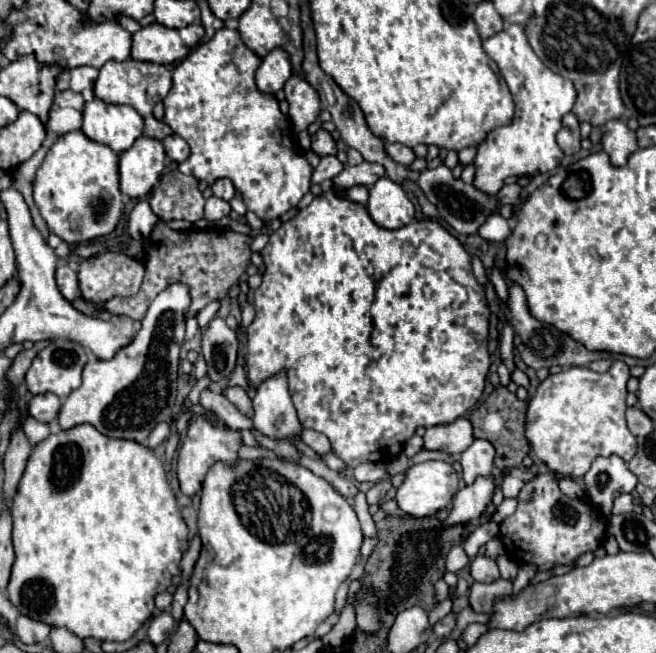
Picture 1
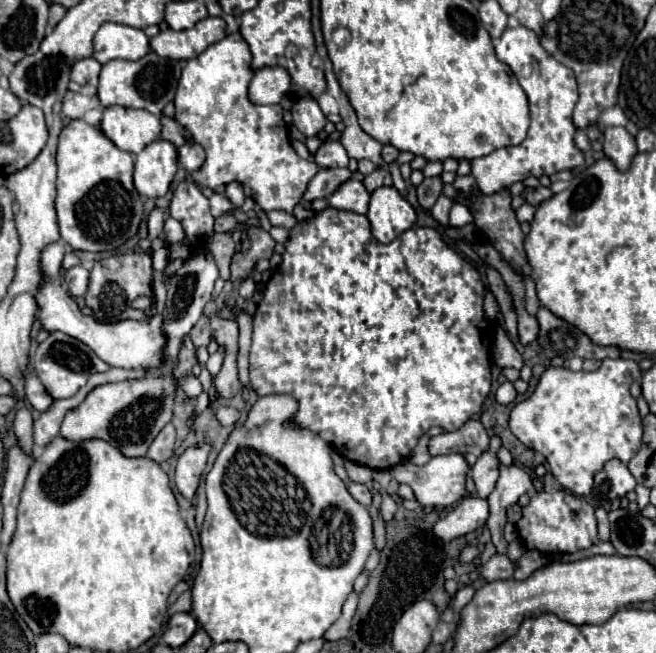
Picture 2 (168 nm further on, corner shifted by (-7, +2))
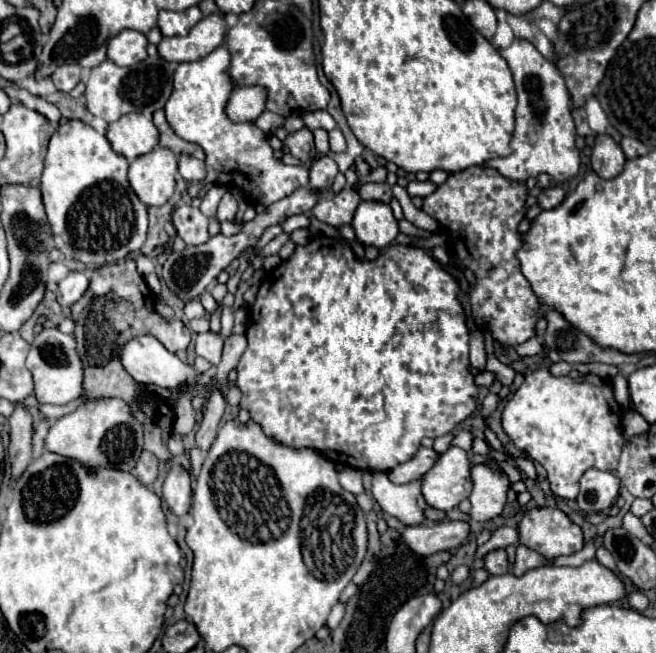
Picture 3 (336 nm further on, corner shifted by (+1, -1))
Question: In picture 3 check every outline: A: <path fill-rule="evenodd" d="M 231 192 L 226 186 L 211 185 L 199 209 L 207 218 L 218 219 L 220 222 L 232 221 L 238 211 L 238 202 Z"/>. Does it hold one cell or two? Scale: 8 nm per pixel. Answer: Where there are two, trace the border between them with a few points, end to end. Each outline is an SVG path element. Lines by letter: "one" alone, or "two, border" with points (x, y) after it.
A: two, border (228, 189), (222, 194), (218, 202), (216, 218)

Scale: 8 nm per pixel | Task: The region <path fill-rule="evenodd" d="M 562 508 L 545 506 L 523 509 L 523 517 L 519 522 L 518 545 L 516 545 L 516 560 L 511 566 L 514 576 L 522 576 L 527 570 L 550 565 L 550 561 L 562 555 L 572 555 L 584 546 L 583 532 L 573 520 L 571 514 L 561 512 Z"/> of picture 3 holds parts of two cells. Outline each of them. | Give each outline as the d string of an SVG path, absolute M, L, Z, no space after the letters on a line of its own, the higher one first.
M545 506L544 508L536 507L523 509L523 517L519 522L518 528L518 545L531 548L535 552L539 552L541 556L548 558L549 561L562 555L572 555L584 546L583 532L581 528L573 520L571 514L561 512L562 508Z
M516 545L516 560L511 566L511 572L514 576L522 576L527 570L550 564L548 558L541 556L539 552L523 545Z

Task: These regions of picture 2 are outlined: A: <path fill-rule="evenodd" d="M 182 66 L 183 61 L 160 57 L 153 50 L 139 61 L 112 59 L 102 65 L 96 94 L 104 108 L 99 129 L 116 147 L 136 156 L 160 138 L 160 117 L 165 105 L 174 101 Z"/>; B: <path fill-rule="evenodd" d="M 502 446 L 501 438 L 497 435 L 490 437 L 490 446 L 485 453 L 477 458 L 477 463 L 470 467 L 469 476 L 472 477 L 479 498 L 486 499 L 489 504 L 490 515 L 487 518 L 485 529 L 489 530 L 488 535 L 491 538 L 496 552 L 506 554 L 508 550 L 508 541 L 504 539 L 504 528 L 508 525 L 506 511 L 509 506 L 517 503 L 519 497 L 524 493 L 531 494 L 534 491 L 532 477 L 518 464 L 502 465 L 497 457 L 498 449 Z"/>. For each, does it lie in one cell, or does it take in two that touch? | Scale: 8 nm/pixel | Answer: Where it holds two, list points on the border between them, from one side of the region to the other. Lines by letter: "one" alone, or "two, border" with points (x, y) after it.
A: two, border (104, 108), (113, 105), (144, 108), (159, 117)
B: two, border (500, 464), (498, 479), (486, 500)

